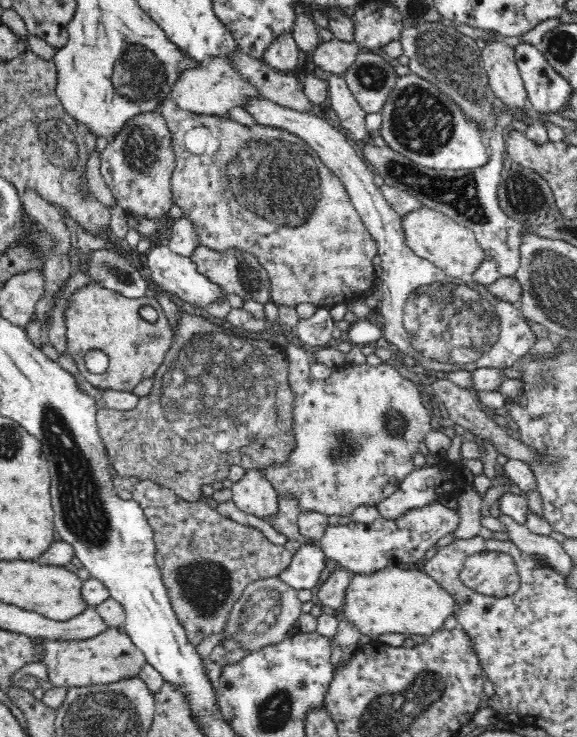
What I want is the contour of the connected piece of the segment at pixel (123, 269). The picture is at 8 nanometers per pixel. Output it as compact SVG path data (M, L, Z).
M112 248L96 250L90 254L91 264L80 265L79 250L70 250L74 270L80 266L89 266L89 273L93 278L110 290L115 290L128 298L144 297L147 285L140 274L140 267L136 263L124 260L118 252Z

